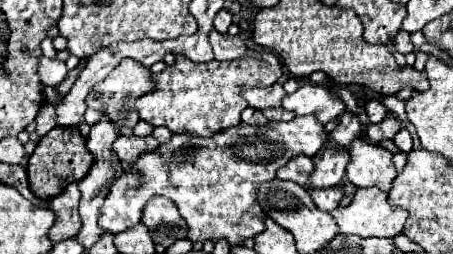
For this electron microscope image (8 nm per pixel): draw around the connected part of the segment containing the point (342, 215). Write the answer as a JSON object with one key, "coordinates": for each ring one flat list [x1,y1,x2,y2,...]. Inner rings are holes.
{"coordinates":[[357,188,347,208,329,212,343,234,357,234,363,238,393,238,401,234,407,220,403,208,387,202,387,194,379,188]]}

